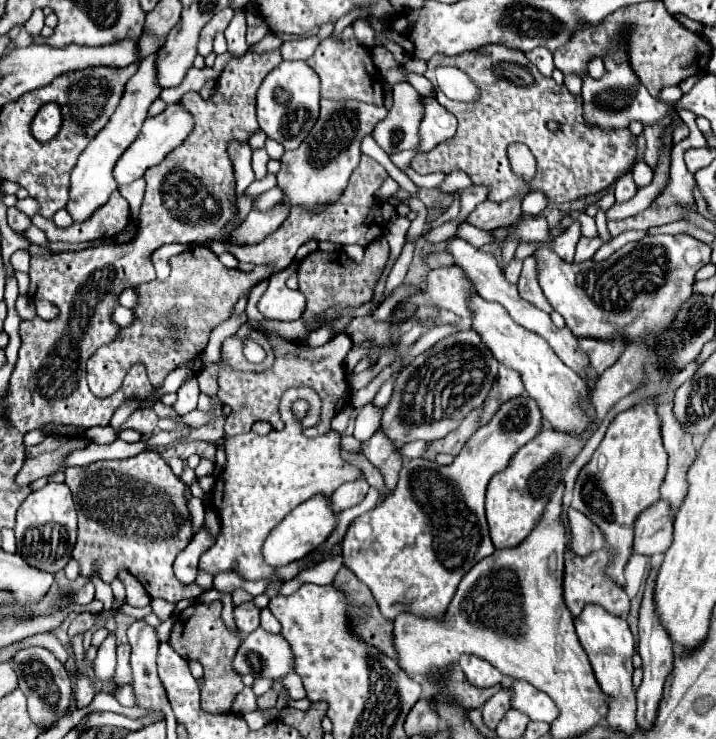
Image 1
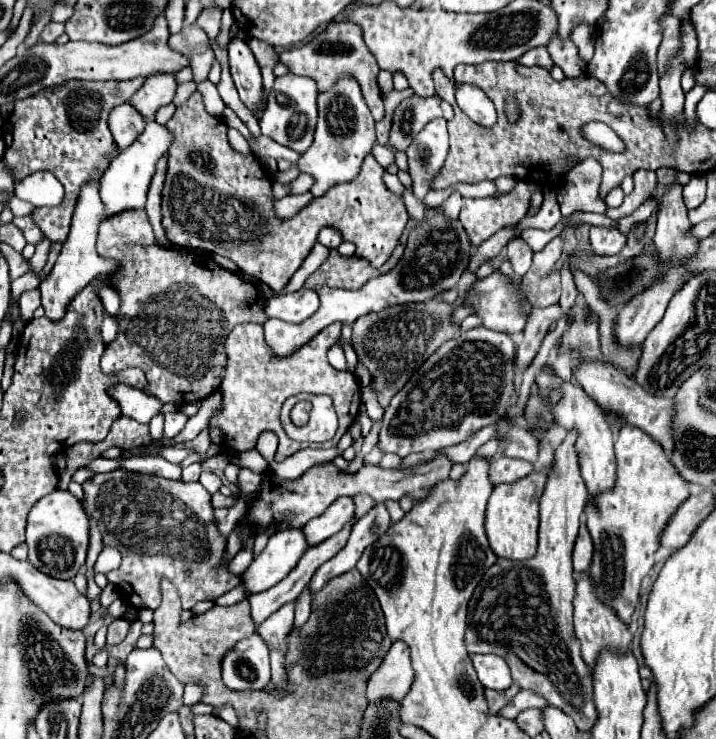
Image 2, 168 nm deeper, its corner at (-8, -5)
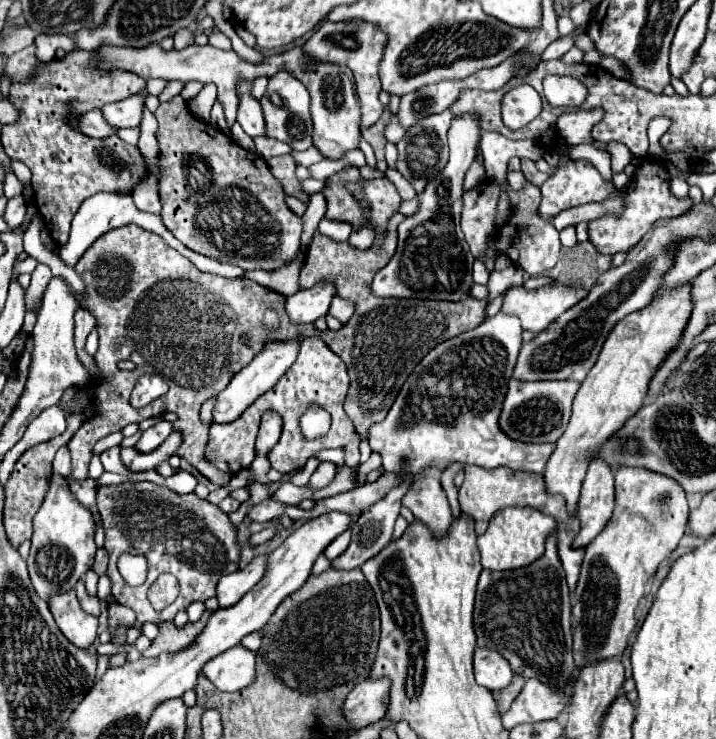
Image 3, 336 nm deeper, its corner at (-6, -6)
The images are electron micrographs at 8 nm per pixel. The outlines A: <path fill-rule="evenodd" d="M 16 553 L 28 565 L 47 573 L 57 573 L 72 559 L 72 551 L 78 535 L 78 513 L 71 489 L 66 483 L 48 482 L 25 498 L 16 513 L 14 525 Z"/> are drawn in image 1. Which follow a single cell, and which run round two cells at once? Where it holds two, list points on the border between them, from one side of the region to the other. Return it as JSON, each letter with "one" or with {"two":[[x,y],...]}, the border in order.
{"A":"one"}

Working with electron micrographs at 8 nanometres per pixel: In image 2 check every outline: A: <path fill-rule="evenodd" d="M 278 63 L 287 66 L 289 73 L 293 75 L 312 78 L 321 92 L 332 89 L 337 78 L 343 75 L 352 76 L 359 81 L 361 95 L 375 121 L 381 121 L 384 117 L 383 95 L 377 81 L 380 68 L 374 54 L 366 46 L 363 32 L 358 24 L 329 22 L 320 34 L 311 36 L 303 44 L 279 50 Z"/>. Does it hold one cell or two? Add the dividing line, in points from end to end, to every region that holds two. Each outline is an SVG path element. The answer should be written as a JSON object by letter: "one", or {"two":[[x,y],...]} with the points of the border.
{"A":"one"}

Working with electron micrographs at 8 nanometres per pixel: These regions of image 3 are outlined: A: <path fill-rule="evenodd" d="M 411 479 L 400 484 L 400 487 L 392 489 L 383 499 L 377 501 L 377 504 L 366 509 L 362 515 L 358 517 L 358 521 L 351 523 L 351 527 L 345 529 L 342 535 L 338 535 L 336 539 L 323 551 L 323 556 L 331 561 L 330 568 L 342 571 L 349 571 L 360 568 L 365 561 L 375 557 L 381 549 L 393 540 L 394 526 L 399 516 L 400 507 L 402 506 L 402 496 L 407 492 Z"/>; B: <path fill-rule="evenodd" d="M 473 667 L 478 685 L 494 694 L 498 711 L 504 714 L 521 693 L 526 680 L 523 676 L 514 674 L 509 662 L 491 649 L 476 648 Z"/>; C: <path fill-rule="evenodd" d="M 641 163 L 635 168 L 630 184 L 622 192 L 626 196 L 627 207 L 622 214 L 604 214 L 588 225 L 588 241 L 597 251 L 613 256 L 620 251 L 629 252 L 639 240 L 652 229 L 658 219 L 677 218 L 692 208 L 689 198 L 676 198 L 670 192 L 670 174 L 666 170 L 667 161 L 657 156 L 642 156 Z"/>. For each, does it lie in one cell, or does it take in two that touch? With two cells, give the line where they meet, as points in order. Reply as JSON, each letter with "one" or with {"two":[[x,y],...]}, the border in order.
{"A":{"two":[[351,527],[351,535],[346,549],[331,561]]},"B":{"two":[[514,674],[505,686],[492,692]]},"C":"one"}

